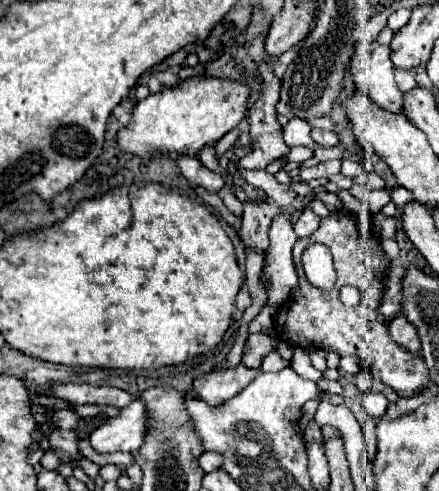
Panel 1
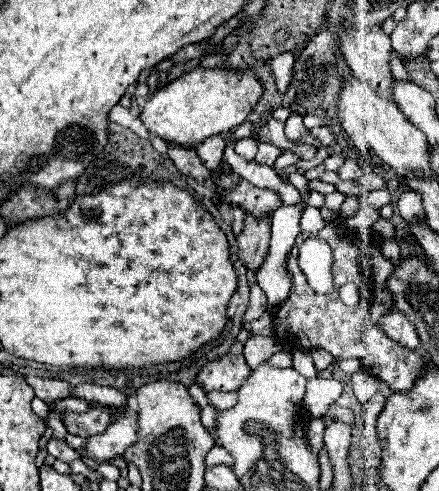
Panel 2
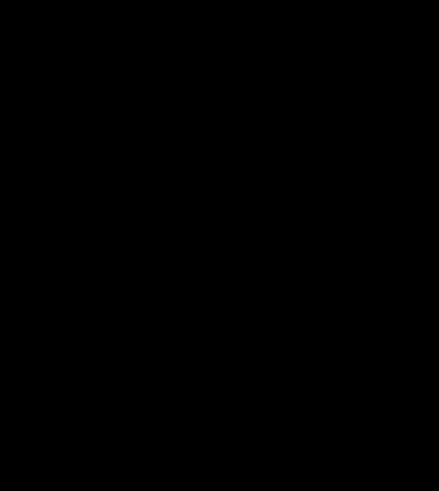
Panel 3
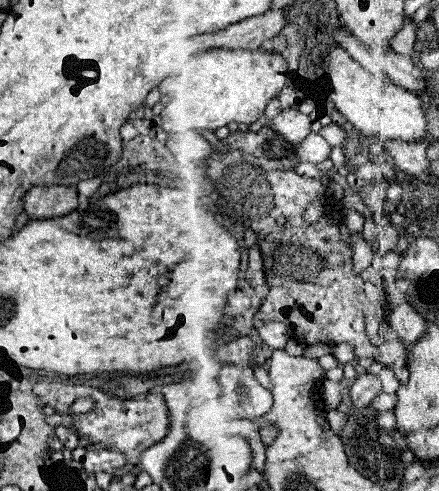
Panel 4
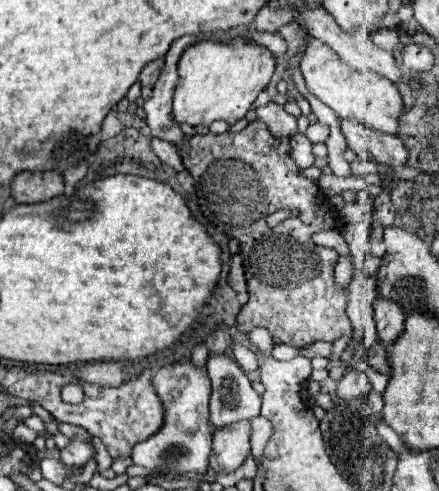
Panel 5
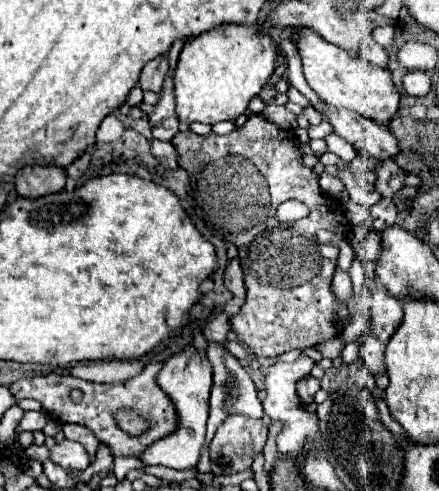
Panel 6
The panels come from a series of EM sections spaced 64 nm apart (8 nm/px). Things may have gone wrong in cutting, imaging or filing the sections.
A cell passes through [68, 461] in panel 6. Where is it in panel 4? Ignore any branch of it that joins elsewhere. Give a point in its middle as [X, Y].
[96, 460]

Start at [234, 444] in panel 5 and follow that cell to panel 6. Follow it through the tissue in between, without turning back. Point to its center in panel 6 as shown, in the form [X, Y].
[234, 446]

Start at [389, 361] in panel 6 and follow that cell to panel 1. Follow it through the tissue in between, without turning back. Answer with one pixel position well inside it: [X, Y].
[418, 436]

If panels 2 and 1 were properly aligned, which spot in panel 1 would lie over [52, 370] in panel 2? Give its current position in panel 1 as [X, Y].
[52, 370]

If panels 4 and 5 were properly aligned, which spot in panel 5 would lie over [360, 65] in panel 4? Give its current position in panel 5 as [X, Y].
[346, 66]

